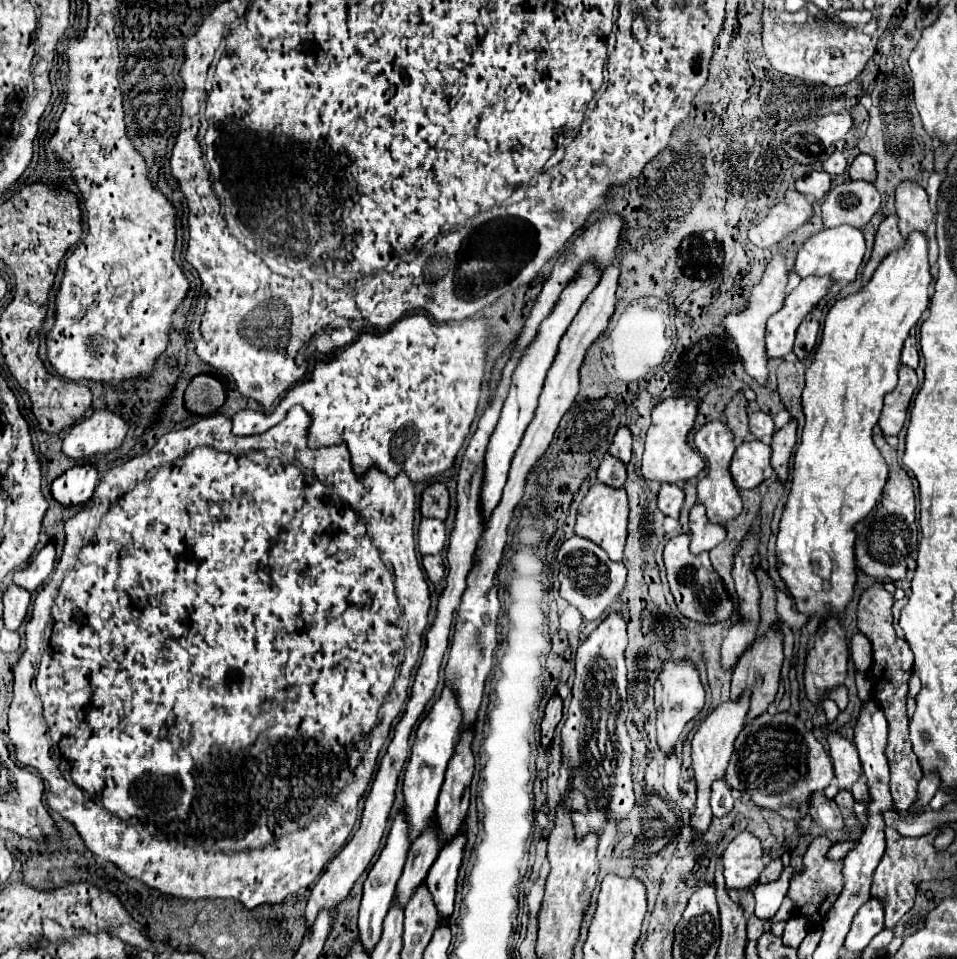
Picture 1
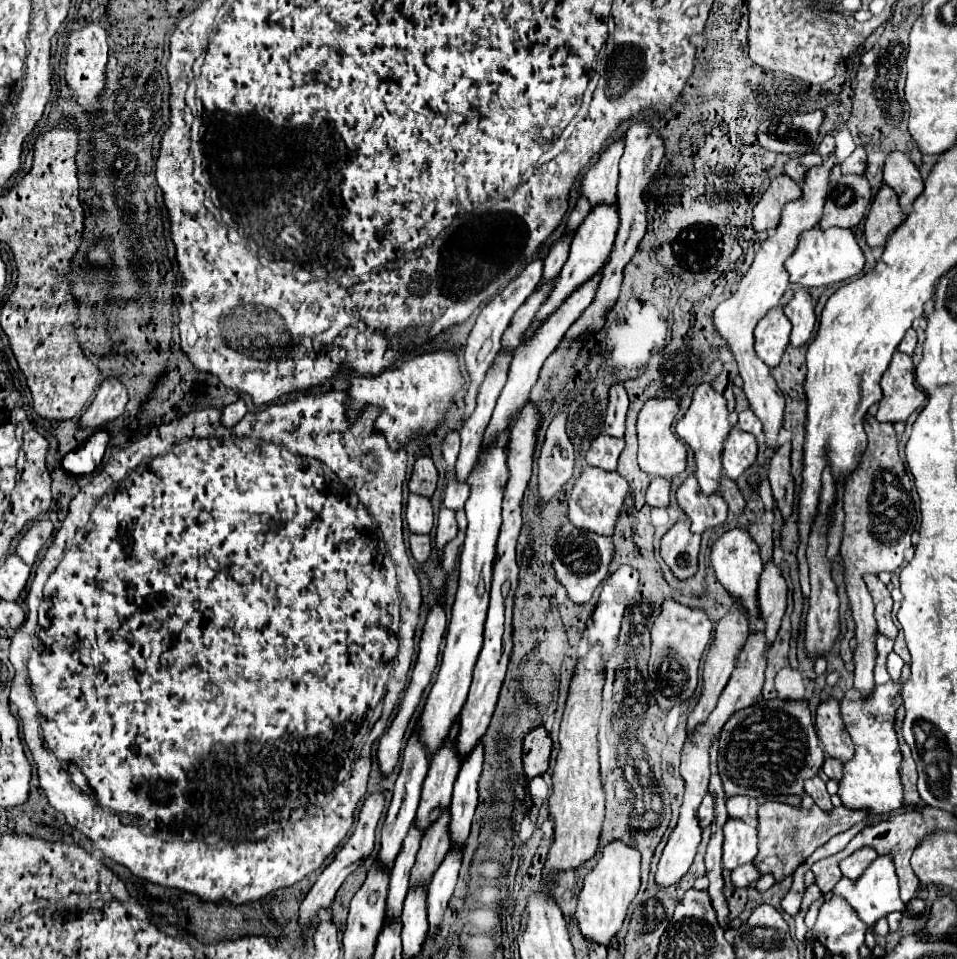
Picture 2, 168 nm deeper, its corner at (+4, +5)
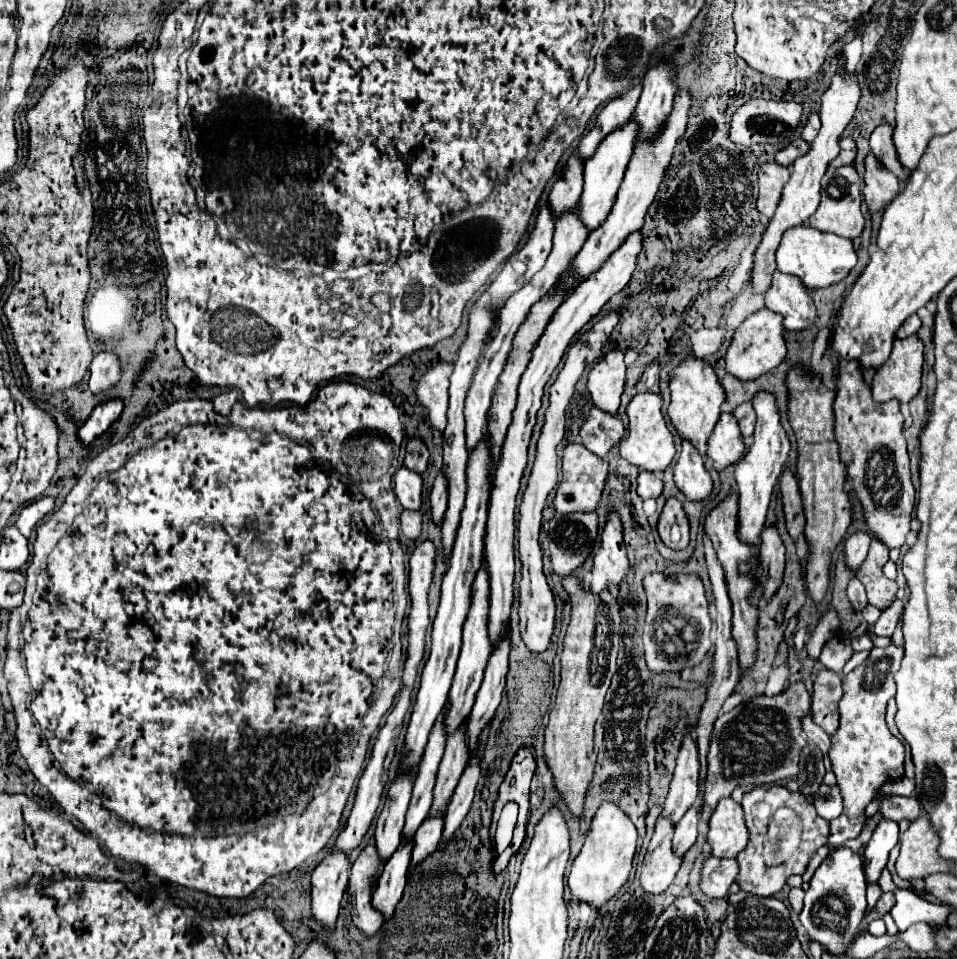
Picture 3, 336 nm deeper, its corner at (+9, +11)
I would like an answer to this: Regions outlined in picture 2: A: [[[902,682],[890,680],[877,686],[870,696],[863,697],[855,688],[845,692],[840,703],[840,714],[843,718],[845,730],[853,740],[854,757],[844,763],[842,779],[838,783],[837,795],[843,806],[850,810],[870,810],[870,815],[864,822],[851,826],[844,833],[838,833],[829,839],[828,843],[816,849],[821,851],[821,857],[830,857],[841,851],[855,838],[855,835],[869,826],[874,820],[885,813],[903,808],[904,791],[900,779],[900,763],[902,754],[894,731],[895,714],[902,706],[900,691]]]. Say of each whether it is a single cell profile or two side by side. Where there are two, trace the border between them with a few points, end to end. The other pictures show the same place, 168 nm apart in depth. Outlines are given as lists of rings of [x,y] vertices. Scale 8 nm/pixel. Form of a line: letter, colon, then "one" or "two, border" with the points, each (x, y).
A: one

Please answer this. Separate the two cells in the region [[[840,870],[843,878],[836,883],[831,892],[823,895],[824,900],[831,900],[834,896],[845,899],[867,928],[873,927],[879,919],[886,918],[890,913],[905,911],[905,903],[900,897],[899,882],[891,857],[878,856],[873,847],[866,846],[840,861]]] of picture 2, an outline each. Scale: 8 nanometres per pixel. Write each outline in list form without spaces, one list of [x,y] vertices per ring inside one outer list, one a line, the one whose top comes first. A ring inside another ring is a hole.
[[[869,846],[853,852],[852,855],[840,861],[840,870],[843,877],[847,877],[849,880],[859,879],[865,868],[869,867],[870,863],[877,859],[877,856],[877,851]]]
[[[877,856],[877,859],[865,868],[864,873],[857,880],[849,880],[847,877],[841,878],[831,892],[823,895],[824,900],[831,900],[834,896],[845,899],[849,906],[857,913],[860,921],[865,923],[866,927],[873,927],[879,919],[886,918],[890,913],[904,912],[905,903],[900,897],[900,887],[894,862],[891,857]]]

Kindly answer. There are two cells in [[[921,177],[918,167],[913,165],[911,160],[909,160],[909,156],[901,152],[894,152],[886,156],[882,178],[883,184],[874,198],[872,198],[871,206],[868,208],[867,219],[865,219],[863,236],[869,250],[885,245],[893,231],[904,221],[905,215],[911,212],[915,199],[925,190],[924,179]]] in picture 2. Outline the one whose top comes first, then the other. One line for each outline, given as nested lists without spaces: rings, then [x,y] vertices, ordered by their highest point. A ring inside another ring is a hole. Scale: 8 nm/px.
[[[894,152],[891,155],[886,156],[882,182],[891,187],[897,194],[902,213],[904,213],[904,215],[911,212],[915,199],[917,199],[917,197],[922,194],[922,191],[925,190],[924,179],[921,177],[918,167],[913,165],[911,160],[909,160],[909,156],[904,155],[901,152]]]
[[[883,183],[872,198],[867,219],[865,219],[863,236],[869,250],[885,245],[904,218],[905,215],[902,213],[897,194],[891,187]]]

